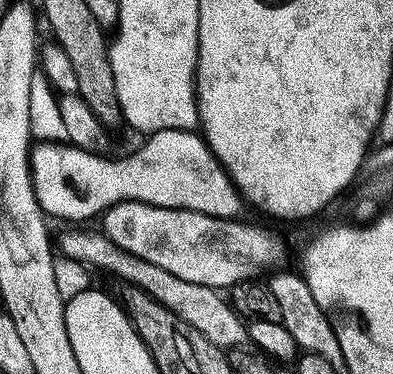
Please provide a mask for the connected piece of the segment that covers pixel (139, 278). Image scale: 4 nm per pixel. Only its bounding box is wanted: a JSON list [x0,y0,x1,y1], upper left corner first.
[57,228,248,352]

